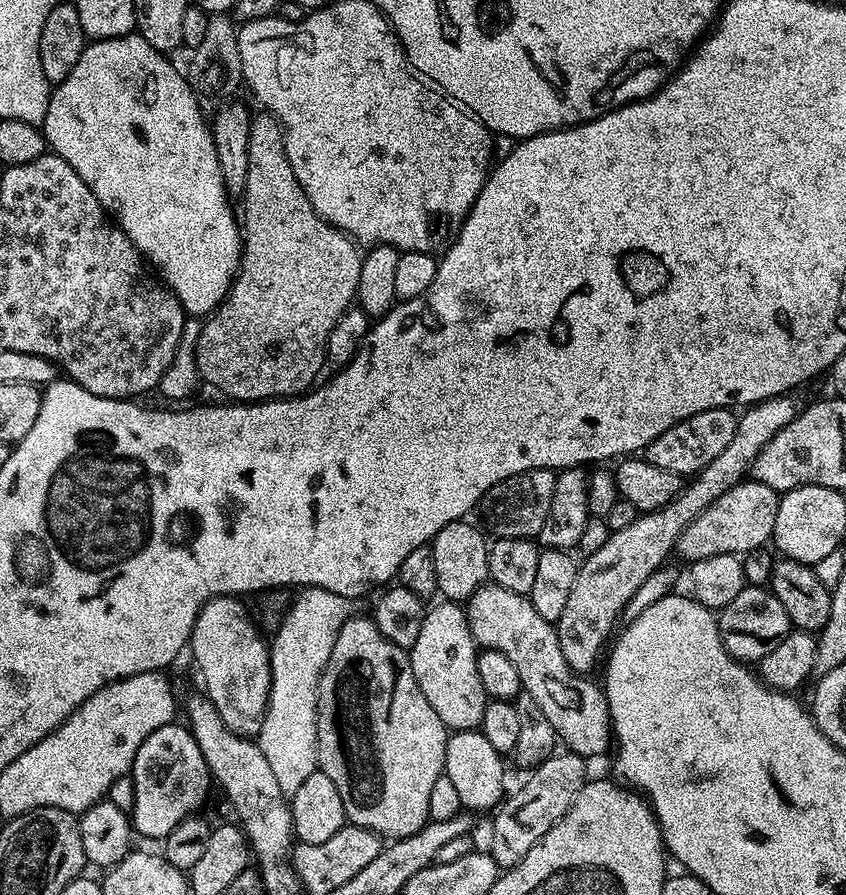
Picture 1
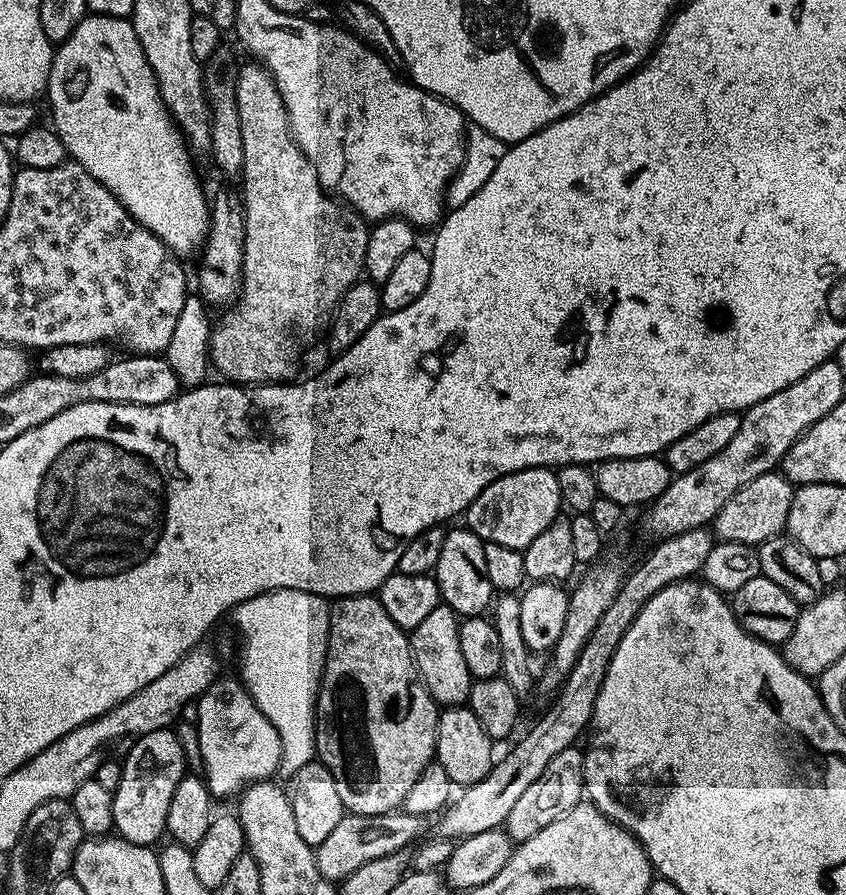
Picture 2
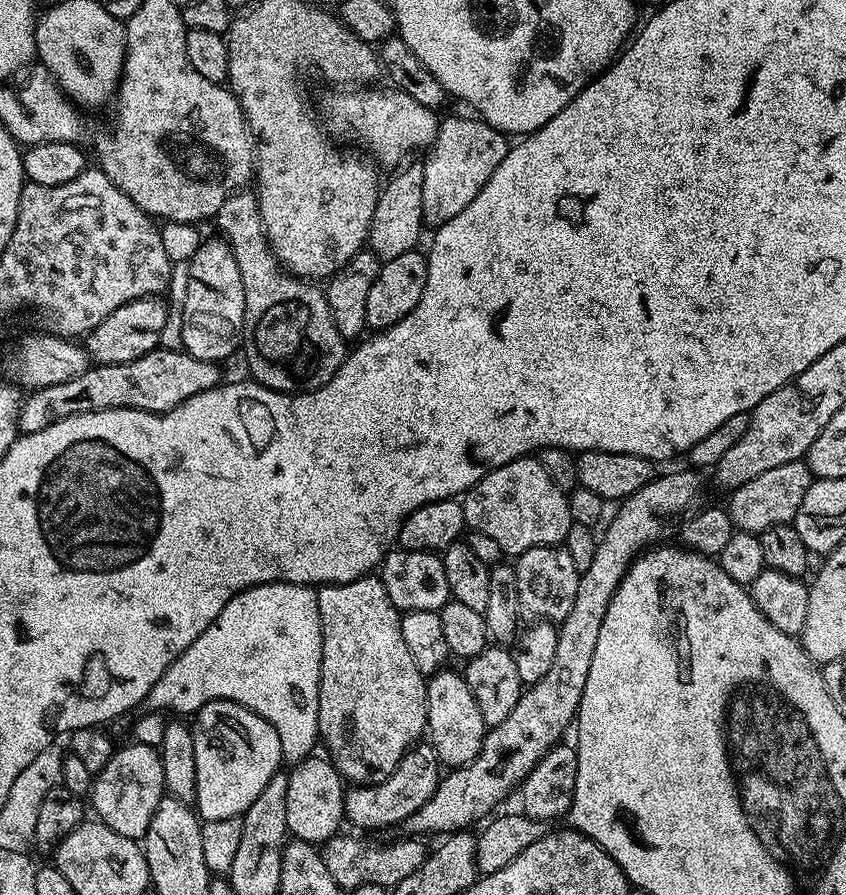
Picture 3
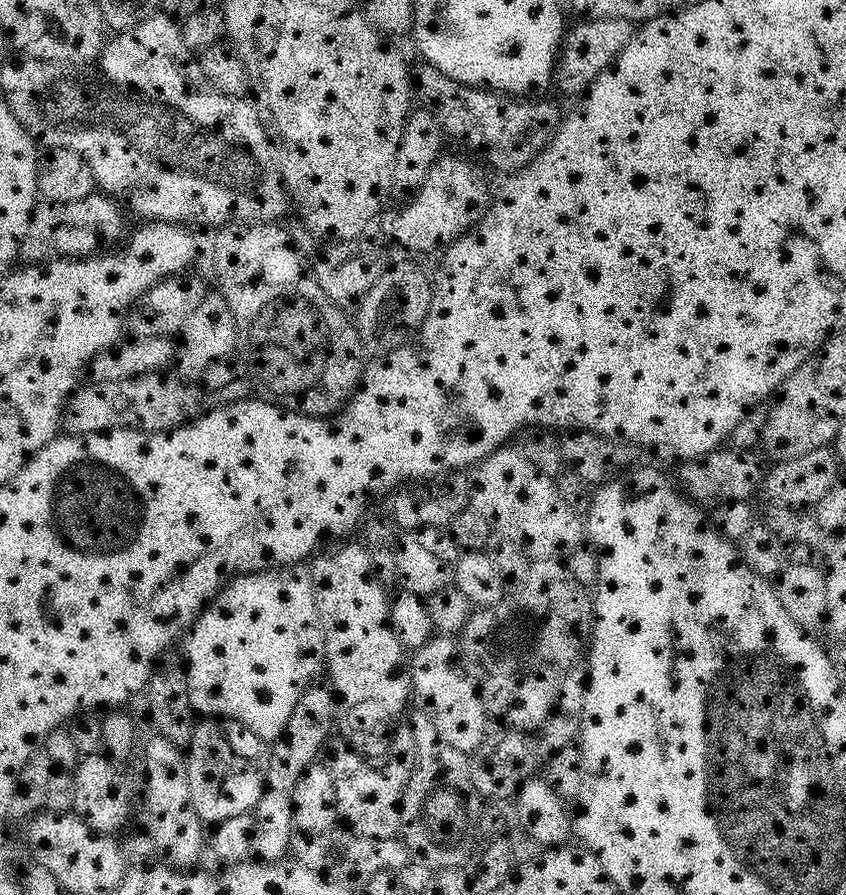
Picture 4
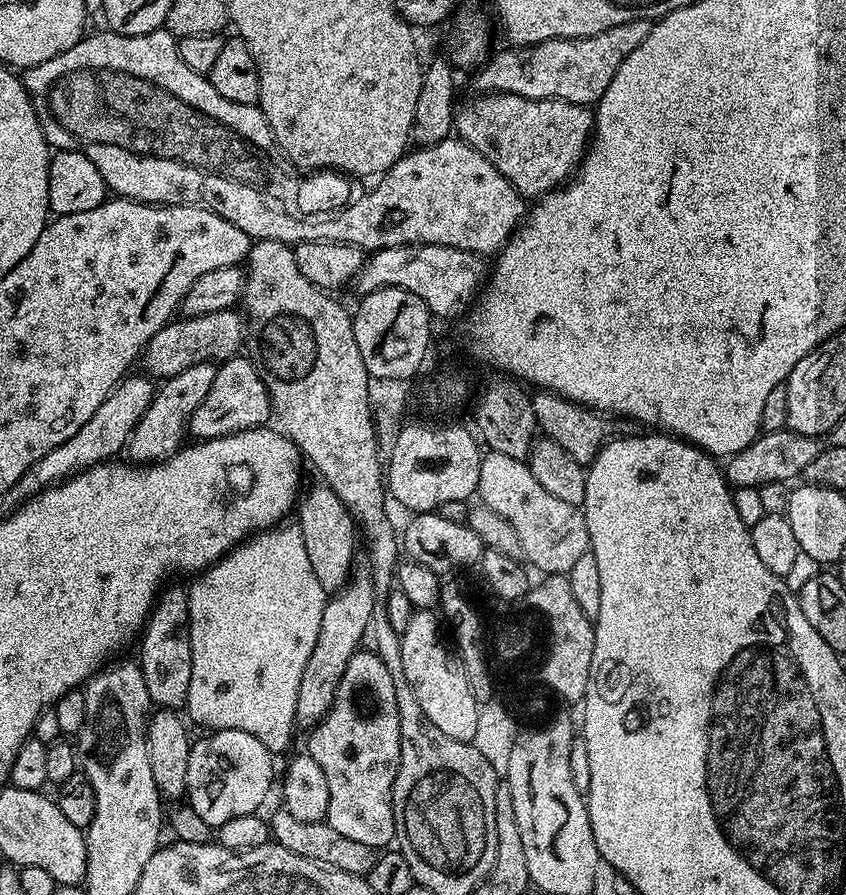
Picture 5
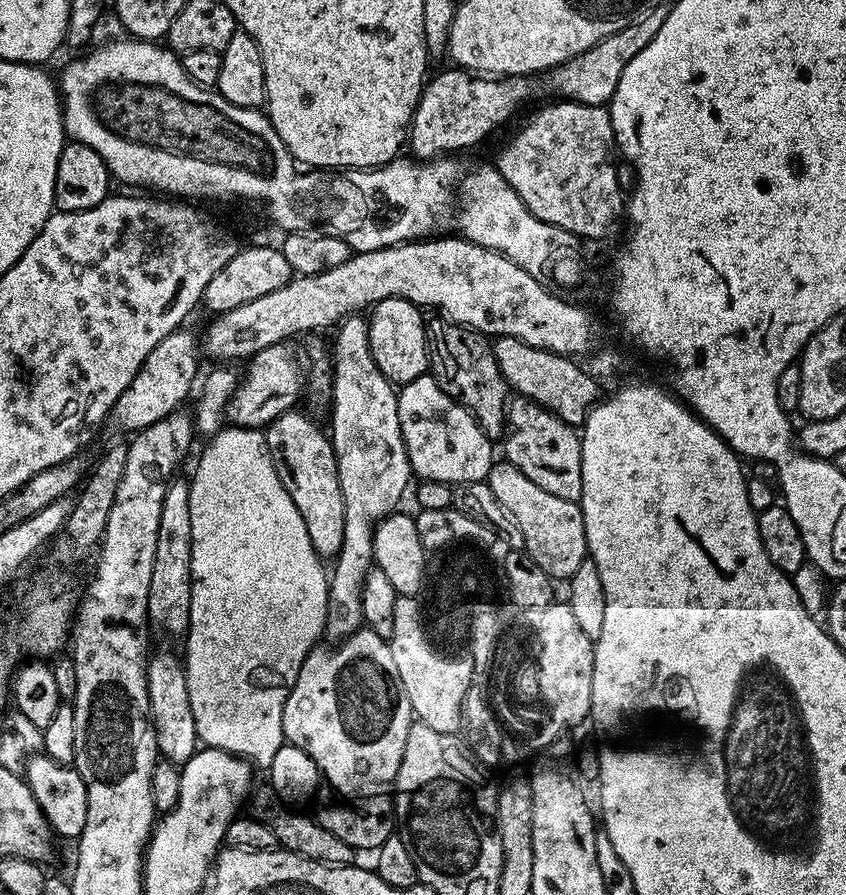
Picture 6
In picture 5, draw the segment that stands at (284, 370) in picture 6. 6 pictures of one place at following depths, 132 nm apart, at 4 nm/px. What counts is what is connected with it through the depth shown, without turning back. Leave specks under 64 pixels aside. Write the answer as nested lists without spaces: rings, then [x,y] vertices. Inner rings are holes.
[[[237,354],[219,365],[214,374],[214,386],[202,398],[202,406],[194,410],[188,420],[187,431],[192,432],[197,441],[213,440],[219,436],[229,436],[247,428],[258,428],[269,423],[273,415],[272,402],[260,371],[247,355]]]

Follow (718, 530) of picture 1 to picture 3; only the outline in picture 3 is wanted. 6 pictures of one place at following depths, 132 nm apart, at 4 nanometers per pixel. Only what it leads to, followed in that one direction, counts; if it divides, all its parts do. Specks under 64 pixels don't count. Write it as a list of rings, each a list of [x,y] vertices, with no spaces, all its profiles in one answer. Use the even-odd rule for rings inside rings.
[[[795,460],[782,466],[774,466],[774,470],[766,470],[766,474],[758,474],[758,478],[750,478],[744,484],[739,484],[731,489],[732,497],[726,501],[733,525],[742,532],[761,534],[772,526],[792,524],[813,479],[807,463],[804,460]]]

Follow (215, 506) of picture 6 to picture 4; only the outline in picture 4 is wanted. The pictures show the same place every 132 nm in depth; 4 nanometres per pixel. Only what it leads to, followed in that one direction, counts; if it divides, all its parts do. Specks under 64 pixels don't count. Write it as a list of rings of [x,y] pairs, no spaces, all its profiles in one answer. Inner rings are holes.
[[[307,567],[268,568],[265,572],[233,576],[204,607],[188,629],[183,644],[192,711],[204,718],[238,722],[265,742],[278,739],[286,730],[286,722],[290,722],[294,706],[298,706],[298,698],[312,687],[324,664],[324,635]]]

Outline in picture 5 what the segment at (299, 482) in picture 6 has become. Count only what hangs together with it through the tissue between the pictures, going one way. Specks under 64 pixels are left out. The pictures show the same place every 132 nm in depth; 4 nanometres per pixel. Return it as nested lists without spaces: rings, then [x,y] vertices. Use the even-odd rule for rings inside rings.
[[[316,482],[316,485],[306,492],[298,500],[298,527],[302,542],[306,542],[306,555],[310,558],[314,575],[318,582],[322,582],[325,593],[331,594],[343,588],[354,571],[352,559],[356,556],[358,525],[346,510],[342,498],[338,498],[338,494],[334,494],[334,490],[330,490],[327,484]]]

